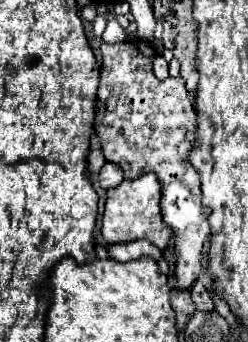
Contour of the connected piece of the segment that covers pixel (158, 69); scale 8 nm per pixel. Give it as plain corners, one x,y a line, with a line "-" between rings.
155,56
155,60
153,60
153,74
155,74
155,78
159,78
159,80
165,80
169,74
167,74
167,60
163,58
163,56

